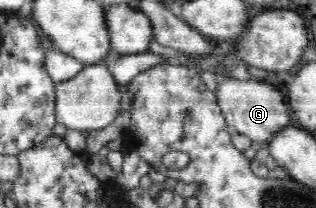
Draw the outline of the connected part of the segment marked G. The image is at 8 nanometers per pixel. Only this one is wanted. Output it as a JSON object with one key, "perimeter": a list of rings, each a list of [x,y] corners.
{"perimeter":[[[236,74],[224,78],[218,76],[216,96],[218,106],[229,127],[247,135],[251,141],[261,143],[262,146],[271,143],[273,137],[277,137],[281,131],[285,131],[295,122],[291,118],[291,108],[287,105],[287,99],[281,90],[267,81],[255,81],[247,76],[240,78]]]}

